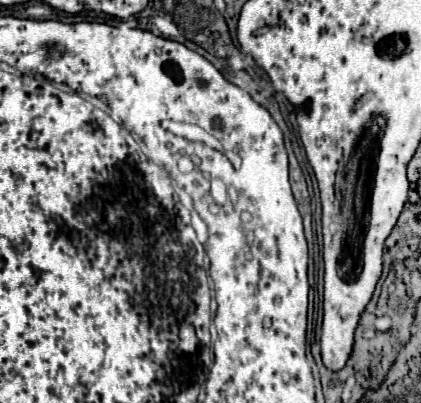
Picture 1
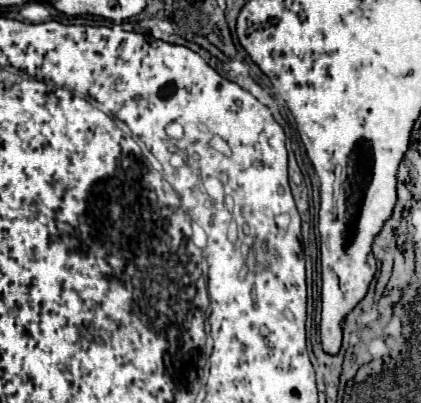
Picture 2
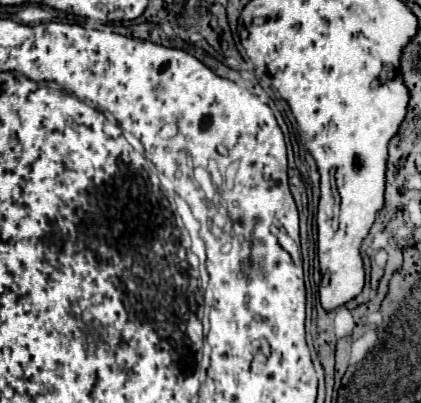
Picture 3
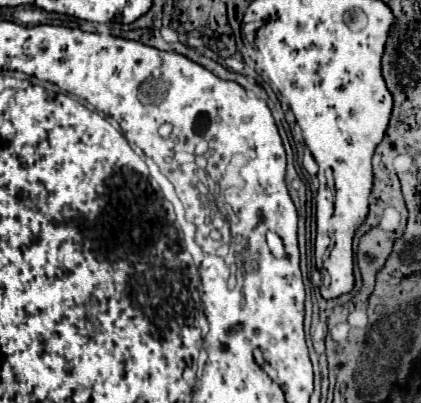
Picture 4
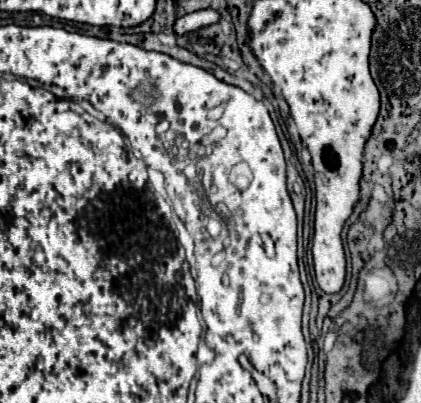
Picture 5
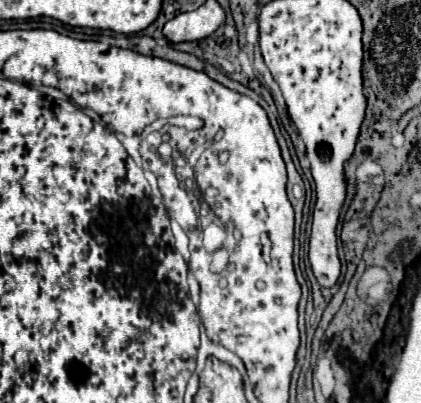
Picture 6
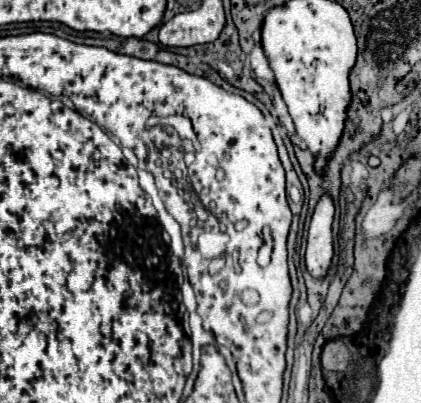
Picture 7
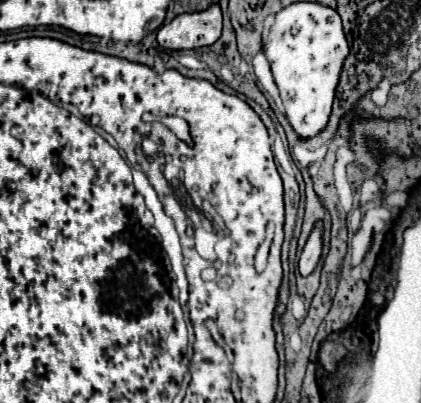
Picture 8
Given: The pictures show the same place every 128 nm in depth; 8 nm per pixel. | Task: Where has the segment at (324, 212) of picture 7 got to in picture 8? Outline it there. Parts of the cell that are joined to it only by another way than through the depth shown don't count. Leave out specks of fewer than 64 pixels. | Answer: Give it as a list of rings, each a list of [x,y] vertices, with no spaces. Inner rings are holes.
[[[318,220],[312,228],[312,234],[310,234],[310,238],[302,250],[300,262],[298,262],[298,270],[302,276],[312,274],[322,258],[322,234],[324,234],[324,224]]]

